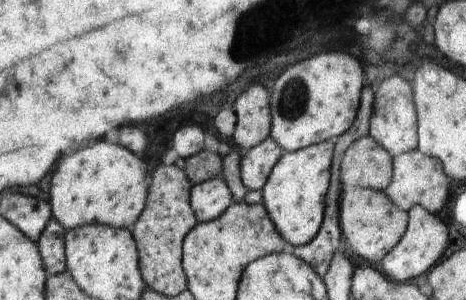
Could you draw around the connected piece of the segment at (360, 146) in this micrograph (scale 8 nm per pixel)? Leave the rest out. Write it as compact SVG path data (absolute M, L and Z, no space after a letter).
M371 136L358 139L345 153L340 165L344 187L384 190L393 177L393 157Z

